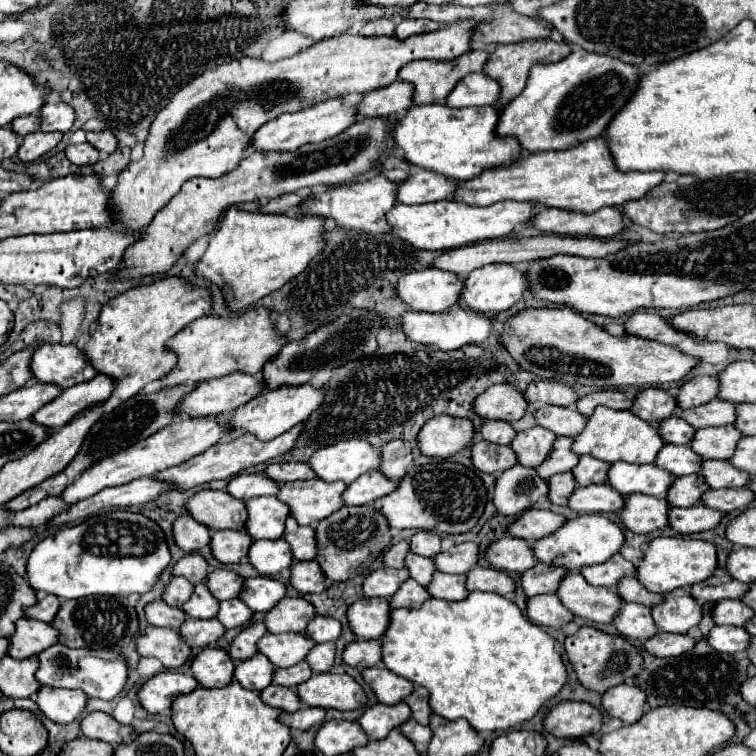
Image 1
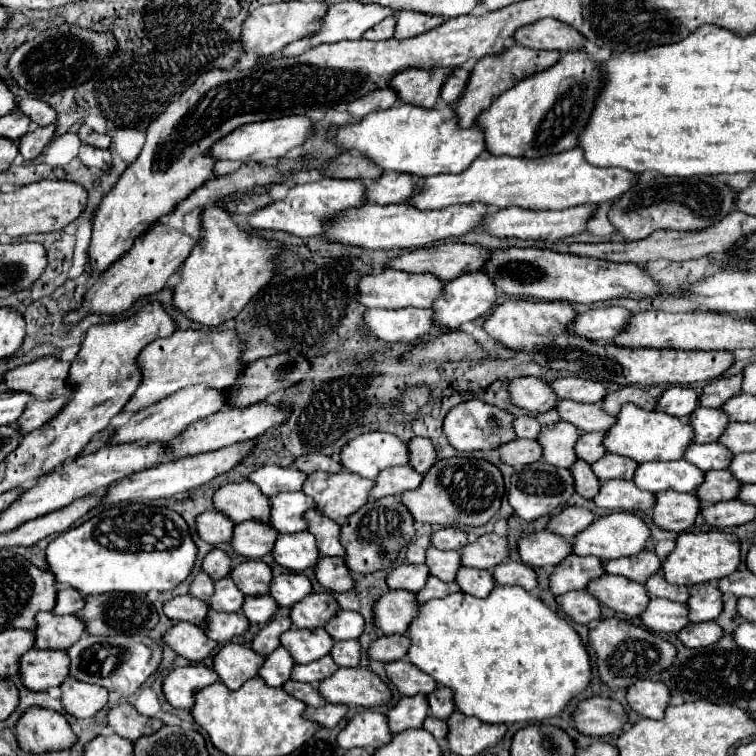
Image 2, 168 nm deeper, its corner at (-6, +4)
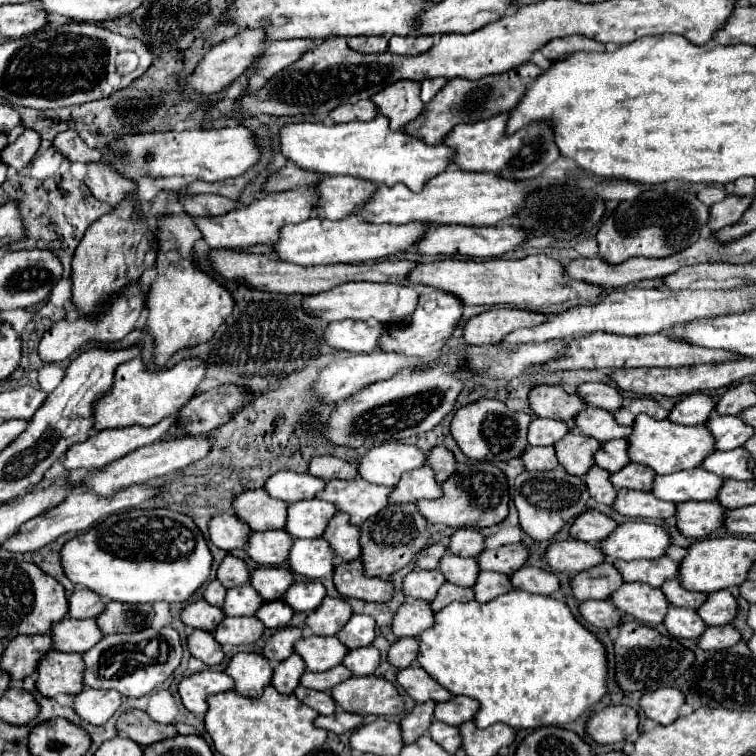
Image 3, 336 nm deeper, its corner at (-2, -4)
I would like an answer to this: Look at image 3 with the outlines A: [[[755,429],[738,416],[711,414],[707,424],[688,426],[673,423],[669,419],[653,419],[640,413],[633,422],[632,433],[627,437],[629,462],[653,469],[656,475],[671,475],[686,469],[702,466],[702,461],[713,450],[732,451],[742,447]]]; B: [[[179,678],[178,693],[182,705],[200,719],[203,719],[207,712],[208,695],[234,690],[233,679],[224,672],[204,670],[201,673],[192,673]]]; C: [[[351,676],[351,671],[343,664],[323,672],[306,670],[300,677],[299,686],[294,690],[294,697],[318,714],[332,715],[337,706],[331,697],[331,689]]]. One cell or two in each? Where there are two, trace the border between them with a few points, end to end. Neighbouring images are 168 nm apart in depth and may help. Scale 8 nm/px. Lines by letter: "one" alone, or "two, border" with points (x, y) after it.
A: two, border (706, 424), (706, 428), (713, 439), (714, 449)
B: one
C: two, border (299, 684), (315, 690), (329, 692)

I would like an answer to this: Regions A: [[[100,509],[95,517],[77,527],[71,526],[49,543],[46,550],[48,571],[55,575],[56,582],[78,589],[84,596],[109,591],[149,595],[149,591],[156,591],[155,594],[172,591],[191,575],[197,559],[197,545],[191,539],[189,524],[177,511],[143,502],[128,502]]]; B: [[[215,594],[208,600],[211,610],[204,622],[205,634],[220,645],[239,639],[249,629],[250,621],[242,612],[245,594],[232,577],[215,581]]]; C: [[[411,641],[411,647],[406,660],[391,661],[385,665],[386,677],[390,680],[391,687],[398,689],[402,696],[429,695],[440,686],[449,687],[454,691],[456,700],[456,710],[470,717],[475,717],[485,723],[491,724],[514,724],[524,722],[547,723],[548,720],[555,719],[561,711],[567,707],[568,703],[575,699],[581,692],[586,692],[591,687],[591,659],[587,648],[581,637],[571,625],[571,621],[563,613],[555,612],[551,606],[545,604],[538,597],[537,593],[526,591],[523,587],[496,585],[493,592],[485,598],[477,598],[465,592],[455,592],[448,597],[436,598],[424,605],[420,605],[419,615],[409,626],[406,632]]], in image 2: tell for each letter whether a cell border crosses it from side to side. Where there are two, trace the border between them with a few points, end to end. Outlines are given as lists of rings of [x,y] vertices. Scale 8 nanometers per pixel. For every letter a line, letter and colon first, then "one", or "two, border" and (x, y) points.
A: one
B: two, border (211, 610), (226, 611), (241, 612)
C: two, border (406, 659), (426, 672), (439, 686)

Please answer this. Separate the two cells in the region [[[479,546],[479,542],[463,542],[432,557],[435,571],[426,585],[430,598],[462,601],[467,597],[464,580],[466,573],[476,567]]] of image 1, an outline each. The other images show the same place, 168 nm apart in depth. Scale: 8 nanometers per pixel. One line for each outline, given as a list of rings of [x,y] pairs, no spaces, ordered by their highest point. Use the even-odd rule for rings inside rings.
[[[463,542],[441,550],[433,558],[435,570],[448,574],[466,574],[476,567],[479,542]]]
[[[435,570],[426,588],[430,598],[462,601],[468,594],[464,580],[466,580],[466,574],[448,574]]]

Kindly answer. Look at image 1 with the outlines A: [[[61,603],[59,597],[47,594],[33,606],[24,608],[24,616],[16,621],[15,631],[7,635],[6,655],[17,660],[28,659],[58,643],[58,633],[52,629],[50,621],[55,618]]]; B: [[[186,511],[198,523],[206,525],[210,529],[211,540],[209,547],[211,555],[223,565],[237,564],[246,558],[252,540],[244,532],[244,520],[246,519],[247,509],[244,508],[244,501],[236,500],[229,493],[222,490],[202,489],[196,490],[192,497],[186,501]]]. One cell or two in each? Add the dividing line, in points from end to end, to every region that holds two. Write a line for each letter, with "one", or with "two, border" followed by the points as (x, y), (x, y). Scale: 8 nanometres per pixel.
A: two, border (24, 617), (35, 618), (49, 623)
B: two, border (243, 530), (226, 528), (210, 532)

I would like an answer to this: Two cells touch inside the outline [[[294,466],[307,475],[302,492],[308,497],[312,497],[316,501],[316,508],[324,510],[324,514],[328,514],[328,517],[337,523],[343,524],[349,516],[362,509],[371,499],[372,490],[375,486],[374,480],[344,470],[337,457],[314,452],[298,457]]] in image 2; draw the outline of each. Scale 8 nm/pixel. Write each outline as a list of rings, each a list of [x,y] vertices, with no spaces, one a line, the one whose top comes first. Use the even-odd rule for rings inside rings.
[[[317,452],[298,457],[294,462],[294,466],[306,473],[307,476],[317,471],[326,471],[326,473],[340,473],[340,471],[344,471],[339,458]]]
[[[347,470],[340,473],[317,471],[307,476],[302,492],[316,501],[316,508],[324,510],[324,514],[333,521],[343,524],[368,504],[374,486],[374,480]]]

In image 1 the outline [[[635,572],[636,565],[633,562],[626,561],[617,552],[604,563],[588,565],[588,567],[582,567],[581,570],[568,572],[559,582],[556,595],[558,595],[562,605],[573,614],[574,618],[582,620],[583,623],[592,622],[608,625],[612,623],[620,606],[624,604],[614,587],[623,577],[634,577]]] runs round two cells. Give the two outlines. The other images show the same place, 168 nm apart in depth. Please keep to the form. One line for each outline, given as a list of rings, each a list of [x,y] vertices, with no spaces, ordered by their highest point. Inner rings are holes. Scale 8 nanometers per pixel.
[[[619,552],[612,555],[604,563],[588,565],[580,570],[581,576],[588,584],[598,588],[610,588],[610,590],[614,590],[614,587],[623,577],[634,577],[635,572],[636,565],[626,561]]]
[[[580,570],[568,572],[556,589],[562,605],[583,623],[609,624],[624,601],[615,590],[590,585]]]

